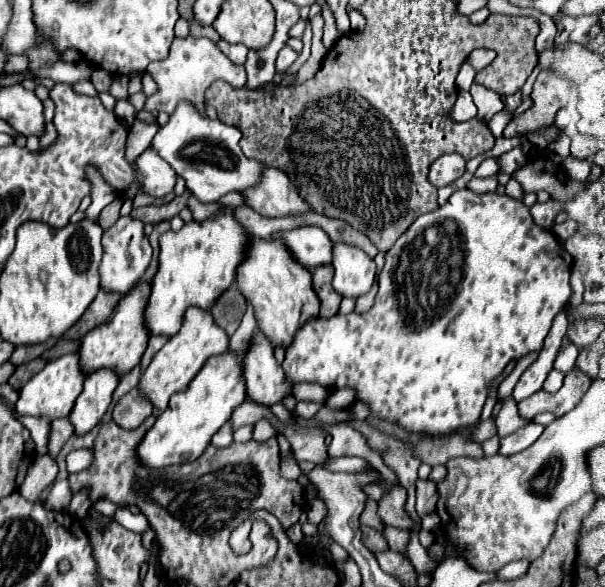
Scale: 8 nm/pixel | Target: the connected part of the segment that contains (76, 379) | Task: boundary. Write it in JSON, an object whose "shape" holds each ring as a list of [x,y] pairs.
{"shape":[[[68,353],[62,355],[54,361],[50,361],[24,389],[20,389],[20,399],[16,403],[16,411],[20,415],[34,415],[34,417],[48,417],[48,419],[58,419],[58,417],[68,417],[78,395],[82,393],[82,383],[86,379],[86,373],[80,369],[80,357],[78,353]]]}

